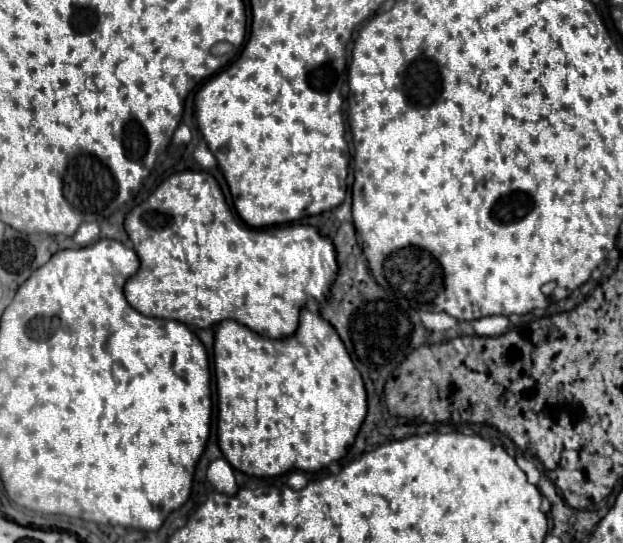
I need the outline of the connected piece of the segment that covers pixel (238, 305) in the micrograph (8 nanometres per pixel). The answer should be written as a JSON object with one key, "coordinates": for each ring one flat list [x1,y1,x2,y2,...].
{"coordinates":[[188,170,172,174,146,202,126,216,124,228,140,258,140,272,124,286,128,304,144,316,178,320,190,328,210,328,222,320,236,320,272,340,292,336,308,298,326,304,338,276,336,246,316,226,286,224,250,228,232,214,216,178,208,172]]}

